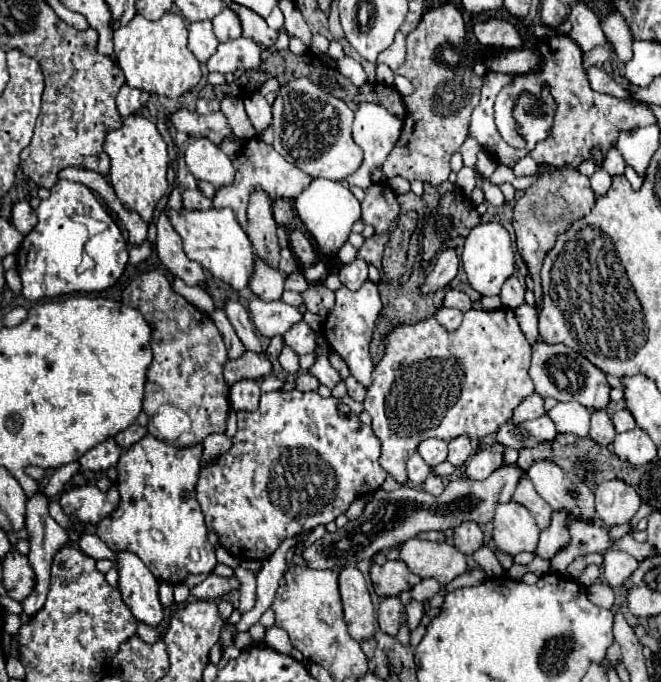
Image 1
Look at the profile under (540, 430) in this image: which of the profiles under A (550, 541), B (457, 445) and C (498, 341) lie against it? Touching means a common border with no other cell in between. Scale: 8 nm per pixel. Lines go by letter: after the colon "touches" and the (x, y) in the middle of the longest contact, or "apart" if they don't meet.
A: apart
B: apart
C: touches (499, 427)

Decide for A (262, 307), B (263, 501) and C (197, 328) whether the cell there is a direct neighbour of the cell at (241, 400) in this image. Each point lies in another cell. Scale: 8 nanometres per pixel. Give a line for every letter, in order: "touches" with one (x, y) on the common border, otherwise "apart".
A: apart
B: touches (252, 410)
C: touches (228, 398)

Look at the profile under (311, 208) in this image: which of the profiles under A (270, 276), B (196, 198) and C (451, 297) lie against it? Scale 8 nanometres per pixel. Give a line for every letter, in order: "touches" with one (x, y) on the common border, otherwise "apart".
A: apart
B: apart
C: apart

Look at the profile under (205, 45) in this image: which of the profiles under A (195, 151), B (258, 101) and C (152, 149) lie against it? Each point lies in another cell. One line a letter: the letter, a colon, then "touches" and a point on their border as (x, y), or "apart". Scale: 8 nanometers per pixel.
A: apart
B: apart
C: apart

